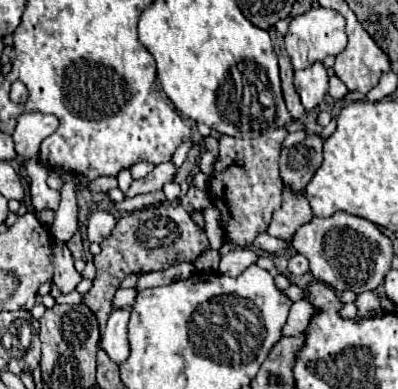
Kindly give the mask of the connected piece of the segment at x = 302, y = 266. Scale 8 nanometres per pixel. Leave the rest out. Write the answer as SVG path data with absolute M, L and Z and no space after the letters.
M294 254L294 256L290 258L290 262L288 262L288 270L290 270L292 274L296 274L296 276L306 274L306 272L308 272L308 260L306 260L302 254Z

